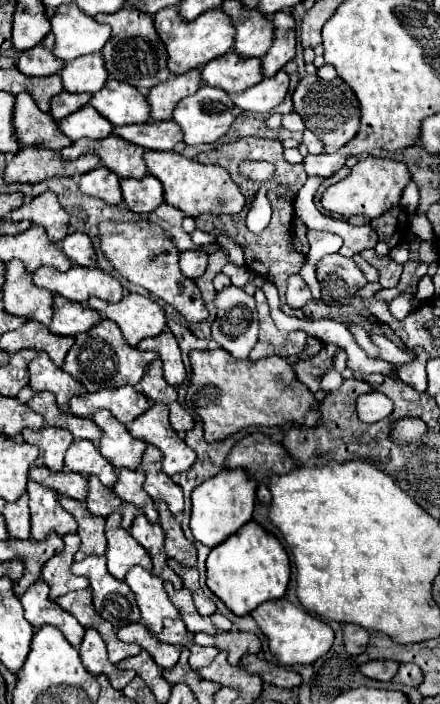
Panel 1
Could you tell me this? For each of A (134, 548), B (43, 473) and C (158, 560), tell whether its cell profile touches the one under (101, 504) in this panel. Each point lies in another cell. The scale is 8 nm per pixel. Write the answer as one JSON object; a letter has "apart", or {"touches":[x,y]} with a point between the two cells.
{"A":{"touches":[121,519]},"B":{"touches":[87,490]},"C":{"touches":[133,520]}}

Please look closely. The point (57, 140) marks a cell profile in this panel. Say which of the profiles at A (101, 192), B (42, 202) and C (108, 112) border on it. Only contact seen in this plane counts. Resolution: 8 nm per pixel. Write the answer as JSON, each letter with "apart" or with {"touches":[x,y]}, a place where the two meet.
{"A":"apart","B":"apart","C":"apart"}

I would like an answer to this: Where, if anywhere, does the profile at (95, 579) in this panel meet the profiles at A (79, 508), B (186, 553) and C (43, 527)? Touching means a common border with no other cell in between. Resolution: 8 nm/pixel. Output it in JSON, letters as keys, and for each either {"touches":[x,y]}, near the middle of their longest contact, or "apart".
{"A":{"touches":[87,556]},"B":"apart","C":"apart"}

